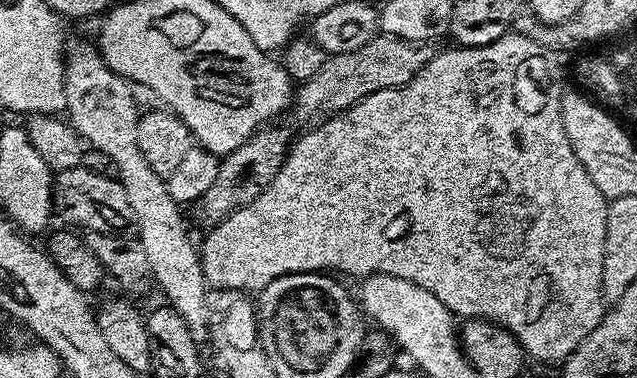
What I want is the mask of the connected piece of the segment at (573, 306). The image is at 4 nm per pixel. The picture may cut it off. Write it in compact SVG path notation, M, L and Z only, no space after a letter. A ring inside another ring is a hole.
M506 35L497 41L492 41L489 45L478 45L476 47L452 47L446 53L438 52L429 60L428 63L419 71L419 75L415 75L415 79L411 79L406 85L401 85L397 89L384 89L383 91L375 91L371 95L367 95L360 103L351 106L346 113L339 113L336 117L330 117L322 120L310 133L305 133L301 138L294 140L289 147L289 154L285 157L283 167L279 171L279 175L275 175L275 179L263 190L262 193L254 199L251 204L244 205L242 209L236 209L226 221L220 225L212 226L208 230L209 233L205 237L205 242L200 242L199 252L201 254L201 266L205 272L206 282L213 289L240 289L242 291L260 291L269 285L276 277L282 277L288 273L315 273L318 271L332 271L334 274L346 273L349 277L357 277L356 279L364 279L373 273L390 273L399 279L407 279L411 283L415 283L419 287L423 287L427 291L431 291L431 295L435 295L435 299L439 299L439 303L443 303L449 308L453 314L461 319L484 319L487 321L495 321L498 325L508 329L522 347L526 354L529 353L537 361L557 361L564 362L566 357L571 355L571 351L575 351L575 347L579 347L579 343L589 334L589 332L601 322L603 316L603 294L601 291L601 280L603 279L603 251L605 250L605 232L607 231L607 211L609 210L607 198L599 191L599 187L595 187L595 183L591 179L591 175L587 175L587 171L583 167L583 163L579 163L579 159L575 155L575 151L571 147L571 143L567 139L567 135L563 131L563 119L561 118L561 95L563 86L561 86L561 73L557 70L558 58L547 47L542 45L534 46L531 39L520 35ZM533 52L537 52L537 61L541 65L545 65L545 77L540 77L533 70Z

